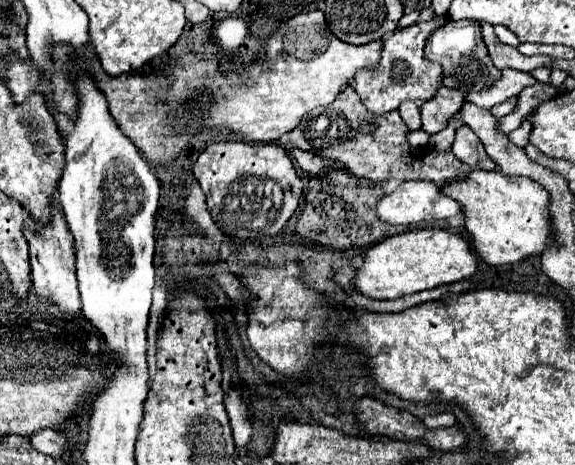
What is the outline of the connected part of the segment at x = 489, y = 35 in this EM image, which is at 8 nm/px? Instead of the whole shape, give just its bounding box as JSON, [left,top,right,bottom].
[480,23,552,73]

